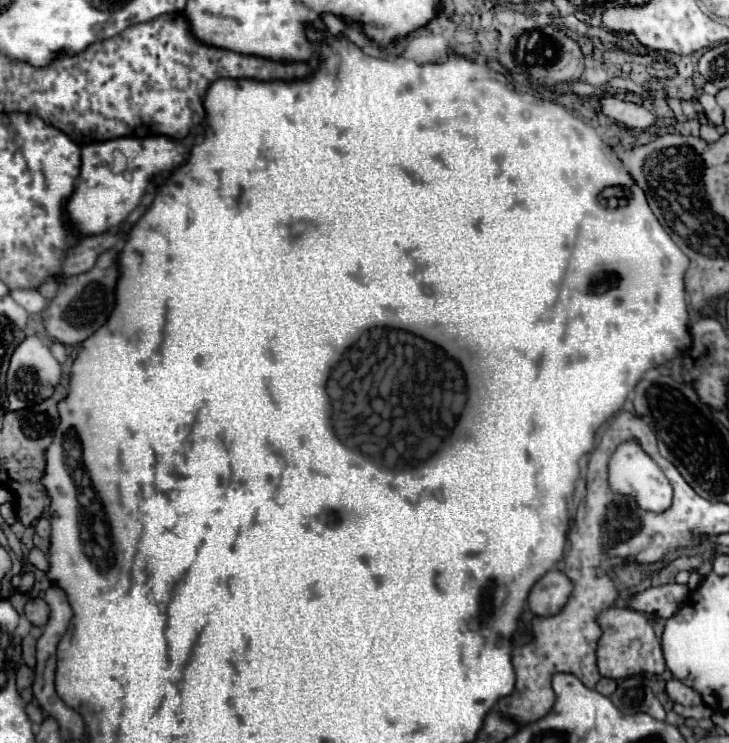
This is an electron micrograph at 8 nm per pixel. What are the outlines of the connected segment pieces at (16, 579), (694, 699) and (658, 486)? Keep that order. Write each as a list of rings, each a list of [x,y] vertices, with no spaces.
[[[20,573],[20,575],[14,575],[14,577],[10,579],[10,585],[12,585],[18,593],[28,595],[28,593],[32,591],[32,587],[34,587],[34,575],[32,575],[32,573]]]
[[[670,679],[670,681],[666,683],[666,693],[668,693],[668,697],[670,697],[672,701],[682,703],[682,705],[688,705],[688,707],[702,703],[700,693],[694,691],[692,687],[684,685],[684,683],[678,681],[678,679]]]
[[[628,439],[616,447],[616,451],[610,457],[608,463],[608,483],[612,493],[632,497],[642,511],[652,513],[664,513],[672,507],[672,495],[674,489],[662,469],[656,465],[656,461],[642,449],[642,445],[636,439]]]

